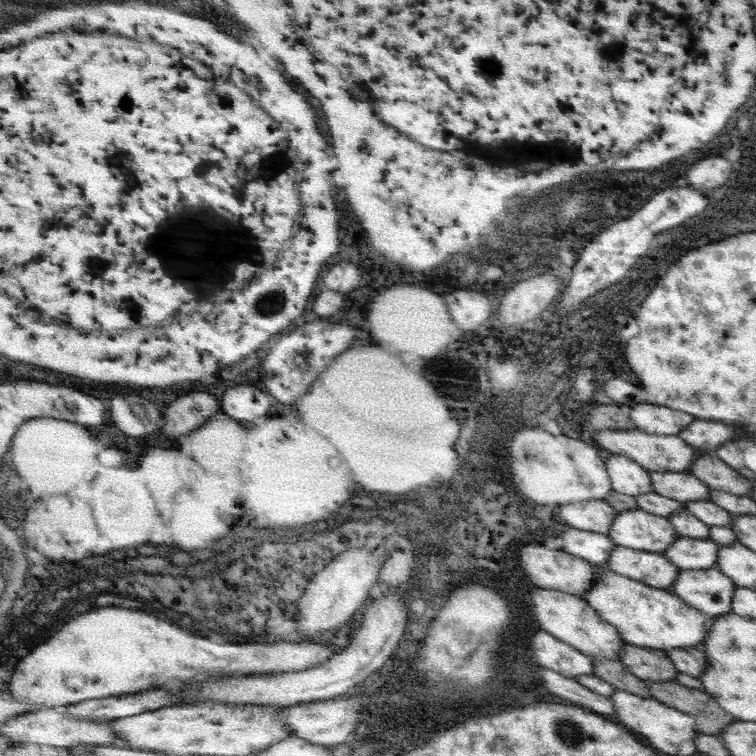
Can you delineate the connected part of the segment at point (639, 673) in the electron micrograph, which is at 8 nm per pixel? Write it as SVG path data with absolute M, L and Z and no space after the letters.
M623 644L619 662L631 676L643 682L665 682L677 678L677 672L667 654L655 648Z

